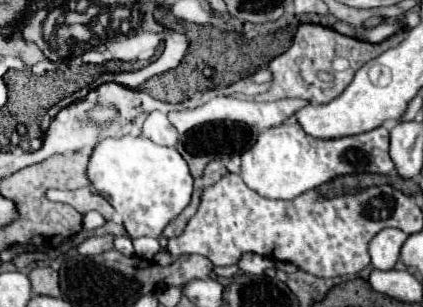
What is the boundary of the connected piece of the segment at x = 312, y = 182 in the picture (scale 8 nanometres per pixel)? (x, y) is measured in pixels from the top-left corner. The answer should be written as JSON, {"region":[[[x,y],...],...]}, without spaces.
{"region":[[[282,123],[262,131],[256,143],[242,153],[240,175],[244,175],[242,179],[250,189],[254,189],[266,199],[294,199],[340,175],[394,173],[388,147],[390,147],[390,131],[384,125],[360,135],[338,139],[316,139],[308,135],[298,123]]]}

